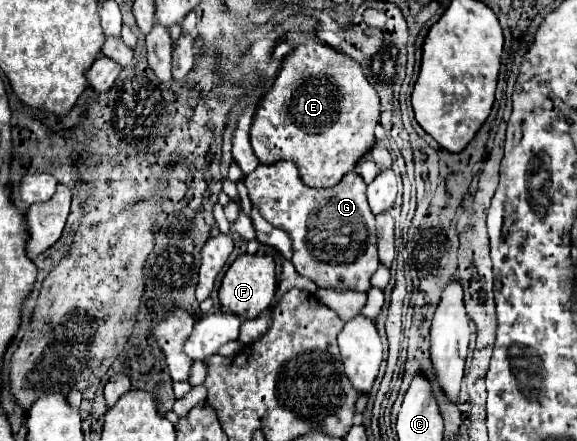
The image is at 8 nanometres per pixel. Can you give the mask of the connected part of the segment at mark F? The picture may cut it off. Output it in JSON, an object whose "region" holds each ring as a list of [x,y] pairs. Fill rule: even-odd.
{"region":[[[241,254],[235,258],[235,262],[229,266],[221,280],[219,288],[219,302],[225,312],[231,312],[239,318],[253,320],[261,312],[265,312],[275,296],[277,290],[277,274],[275,274],[275,260],[271,256],[257,256],[257,254]]]}

